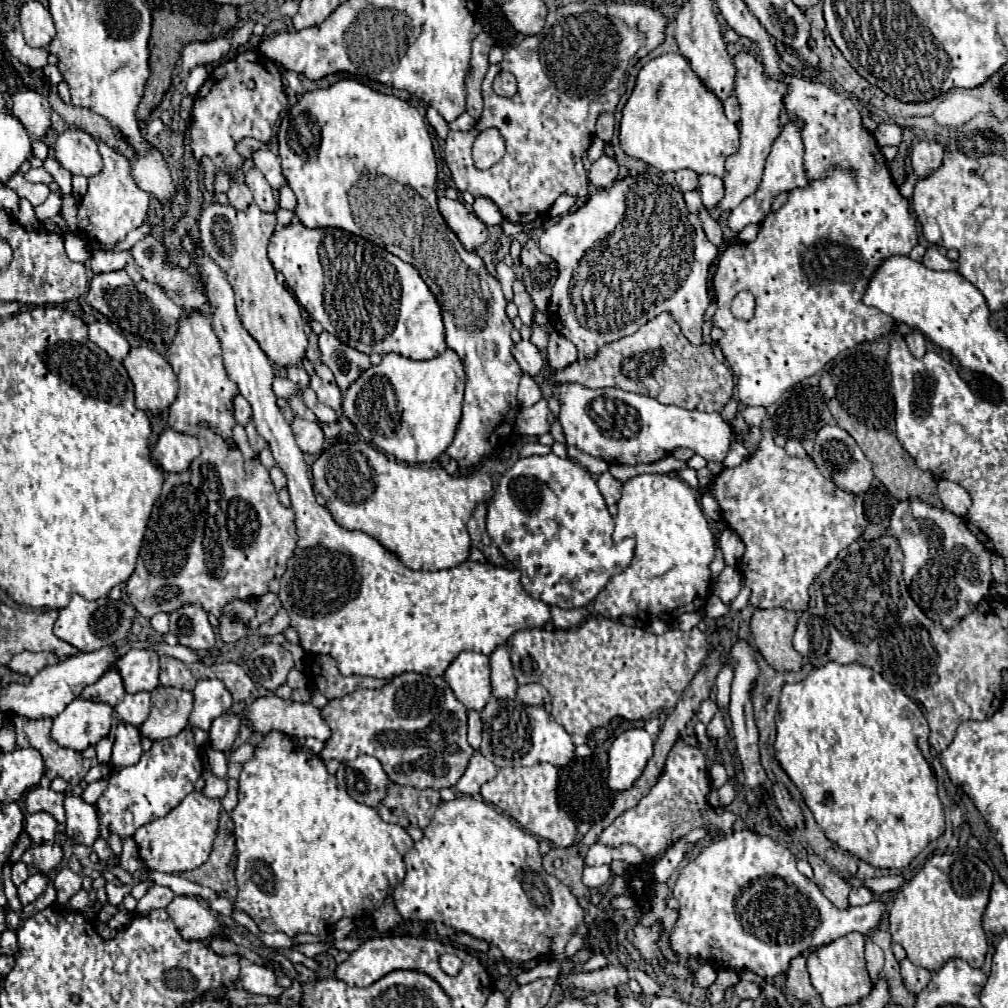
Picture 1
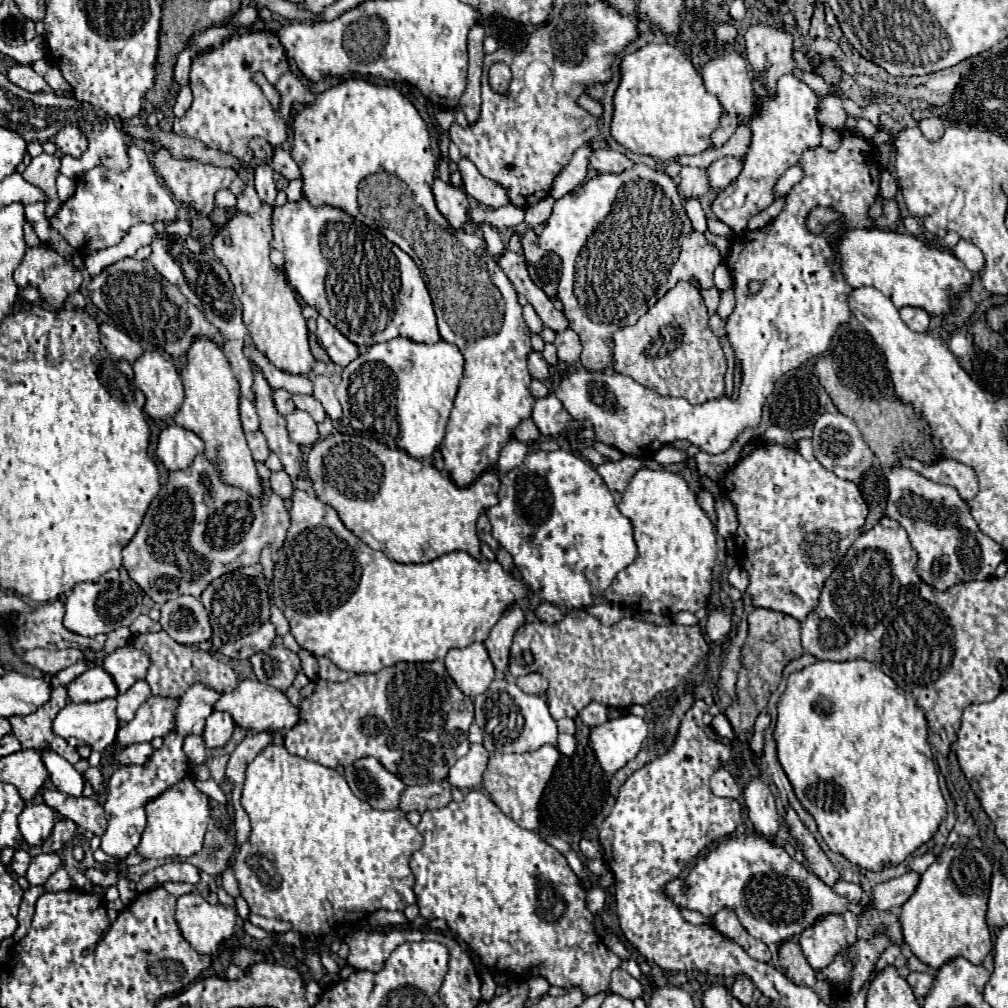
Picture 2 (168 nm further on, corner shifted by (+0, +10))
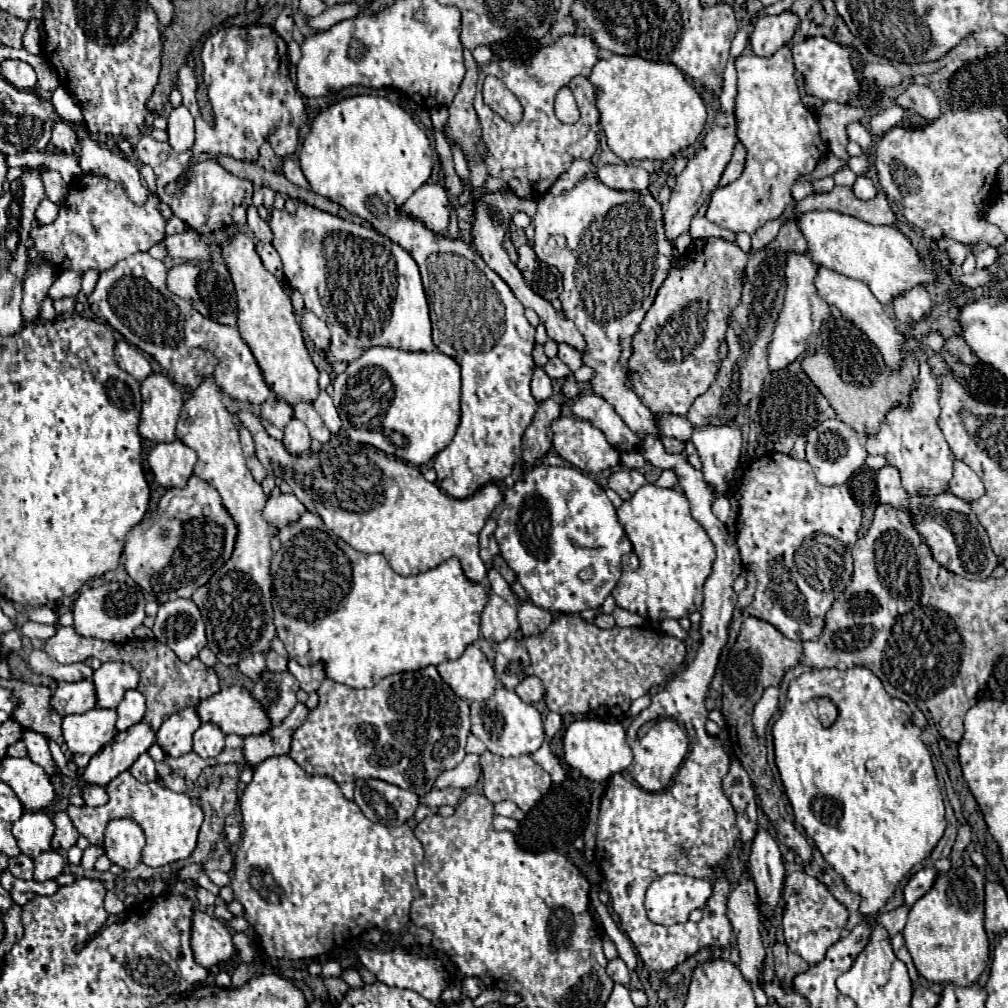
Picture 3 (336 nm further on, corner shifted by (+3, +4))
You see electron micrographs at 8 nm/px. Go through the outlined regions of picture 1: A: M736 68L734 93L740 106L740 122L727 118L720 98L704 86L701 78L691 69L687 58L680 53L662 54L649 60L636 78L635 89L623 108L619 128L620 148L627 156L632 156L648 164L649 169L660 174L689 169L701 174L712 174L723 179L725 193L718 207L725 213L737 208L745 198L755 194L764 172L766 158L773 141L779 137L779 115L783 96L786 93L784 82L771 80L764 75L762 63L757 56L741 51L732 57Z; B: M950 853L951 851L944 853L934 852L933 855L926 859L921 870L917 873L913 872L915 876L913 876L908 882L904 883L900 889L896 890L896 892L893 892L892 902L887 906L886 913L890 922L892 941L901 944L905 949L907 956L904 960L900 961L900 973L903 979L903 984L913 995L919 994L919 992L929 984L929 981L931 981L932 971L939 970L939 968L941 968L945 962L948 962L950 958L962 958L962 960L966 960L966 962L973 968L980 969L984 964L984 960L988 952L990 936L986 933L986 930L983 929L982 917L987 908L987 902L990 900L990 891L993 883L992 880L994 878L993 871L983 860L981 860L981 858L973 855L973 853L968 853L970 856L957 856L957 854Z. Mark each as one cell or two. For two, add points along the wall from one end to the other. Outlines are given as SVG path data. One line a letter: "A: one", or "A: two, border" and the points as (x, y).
A: two, border (738, 123), (739, 146), (734, 153), (725, 159), (722, 178)
B: two, border (906, 958), (908, 957), (917, 965), (926, 967), (931, 971)

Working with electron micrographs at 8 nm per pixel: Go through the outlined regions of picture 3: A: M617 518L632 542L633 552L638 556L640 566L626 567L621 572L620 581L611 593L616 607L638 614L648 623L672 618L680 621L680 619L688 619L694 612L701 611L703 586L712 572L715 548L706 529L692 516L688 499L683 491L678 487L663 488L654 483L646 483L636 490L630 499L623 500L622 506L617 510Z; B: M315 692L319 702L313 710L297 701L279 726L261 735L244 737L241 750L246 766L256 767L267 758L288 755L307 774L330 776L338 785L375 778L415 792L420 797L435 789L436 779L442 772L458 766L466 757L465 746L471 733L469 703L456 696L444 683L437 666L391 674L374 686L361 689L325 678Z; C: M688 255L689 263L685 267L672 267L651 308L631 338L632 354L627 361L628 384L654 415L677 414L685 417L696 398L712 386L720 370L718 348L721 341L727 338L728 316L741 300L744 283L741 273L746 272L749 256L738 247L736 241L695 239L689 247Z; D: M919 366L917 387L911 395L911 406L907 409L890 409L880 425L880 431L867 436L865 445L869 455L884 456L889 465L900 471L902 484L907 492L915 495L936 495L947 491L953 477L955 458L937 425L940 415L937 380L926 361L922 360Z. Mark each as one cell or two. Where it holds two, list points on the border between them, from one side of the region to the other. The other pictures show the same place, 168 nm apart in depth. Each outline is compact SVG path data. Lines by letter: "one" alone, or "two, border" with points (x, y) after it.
A: one
B: two, border (309, 710), (303, 721), (293, 732), (287, 754)
C: one
D: one

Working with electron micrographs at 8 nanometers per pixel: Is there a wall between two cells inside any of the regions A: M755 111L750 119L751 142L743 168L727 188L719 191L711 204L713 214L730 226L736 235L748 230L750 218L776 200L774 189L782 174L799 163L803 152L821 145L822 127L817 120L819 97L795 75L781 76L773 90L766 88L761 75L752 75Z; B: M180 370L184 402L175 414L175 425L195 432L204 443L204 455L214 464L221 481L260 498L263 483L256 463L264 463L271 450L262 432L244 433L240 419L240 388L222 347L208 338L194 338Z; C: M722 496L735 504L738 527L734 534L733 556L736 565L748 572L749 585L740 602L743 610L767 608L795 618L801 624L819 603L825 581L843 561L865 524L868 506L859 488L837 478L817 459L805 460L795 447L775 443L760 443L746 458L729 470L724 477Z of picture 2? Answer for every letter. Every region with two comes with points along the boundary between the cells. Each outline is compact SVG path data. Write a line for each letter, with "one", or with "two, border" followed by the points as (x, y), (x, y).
A: one
B: two, border (246, 433), (245, 441), (255, 463)
C: one

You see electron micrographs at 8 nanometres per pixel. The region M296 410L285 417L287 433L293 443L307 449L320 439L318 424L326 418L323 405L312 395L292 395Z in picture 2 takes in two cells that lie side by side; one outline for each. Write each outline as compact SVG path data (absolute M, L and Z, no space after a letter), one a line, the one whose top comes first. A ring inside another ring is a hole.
M292 395L296 409L308 412L313 417L316 424L322 423L326 418L323 405L321 405L312 395Z
M296 409L285 417L285 421L287 433L293 443L307 449L319 441L318 424L308 412Z

